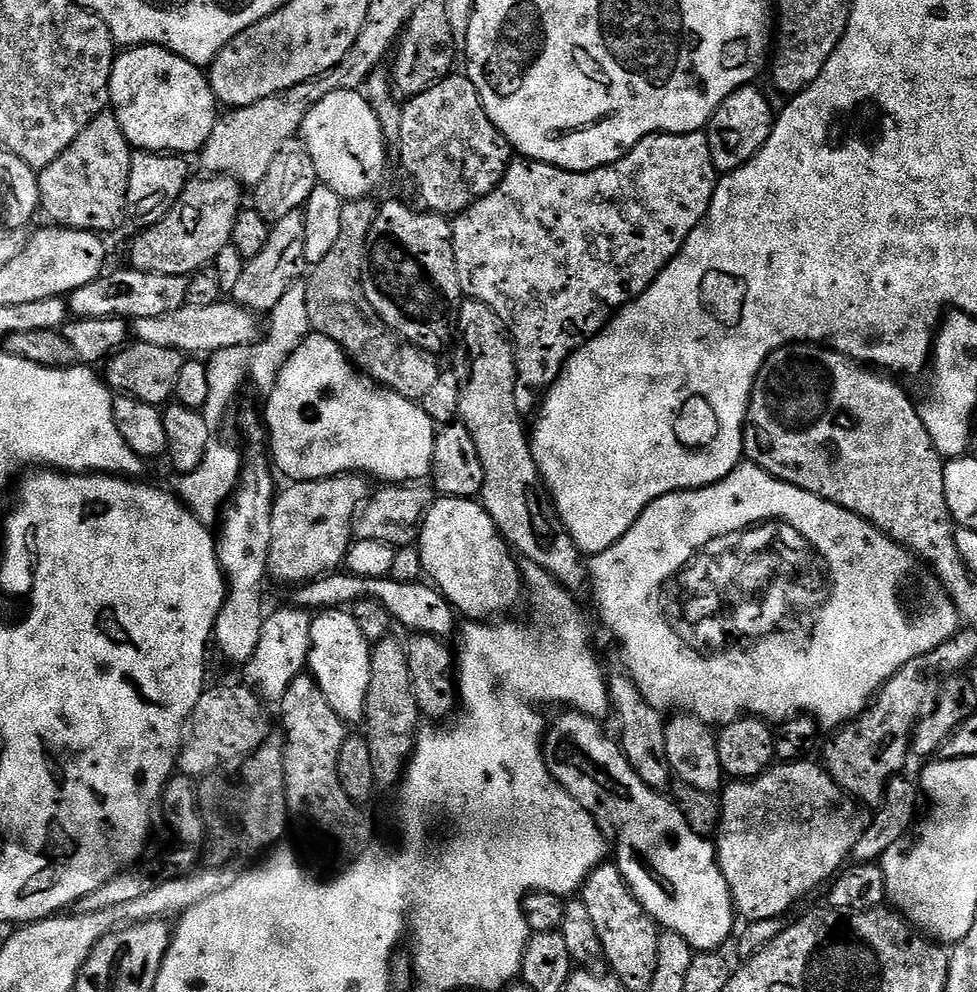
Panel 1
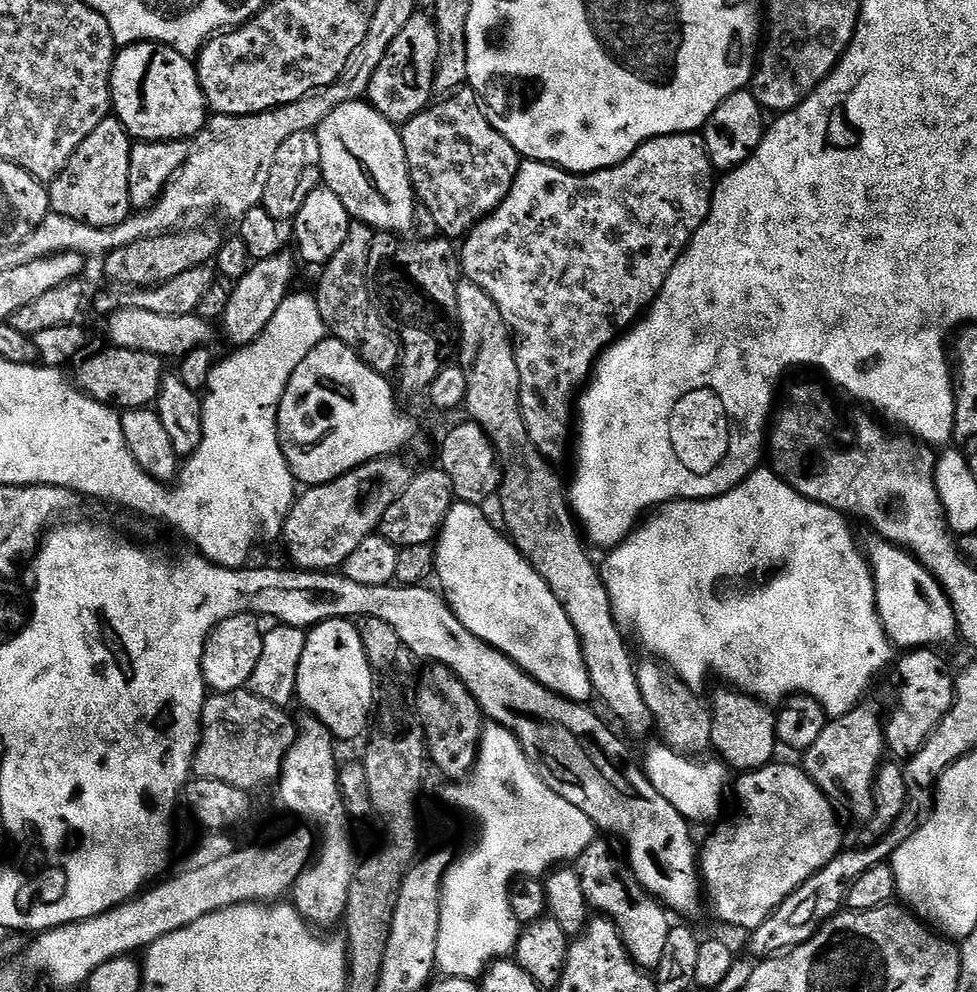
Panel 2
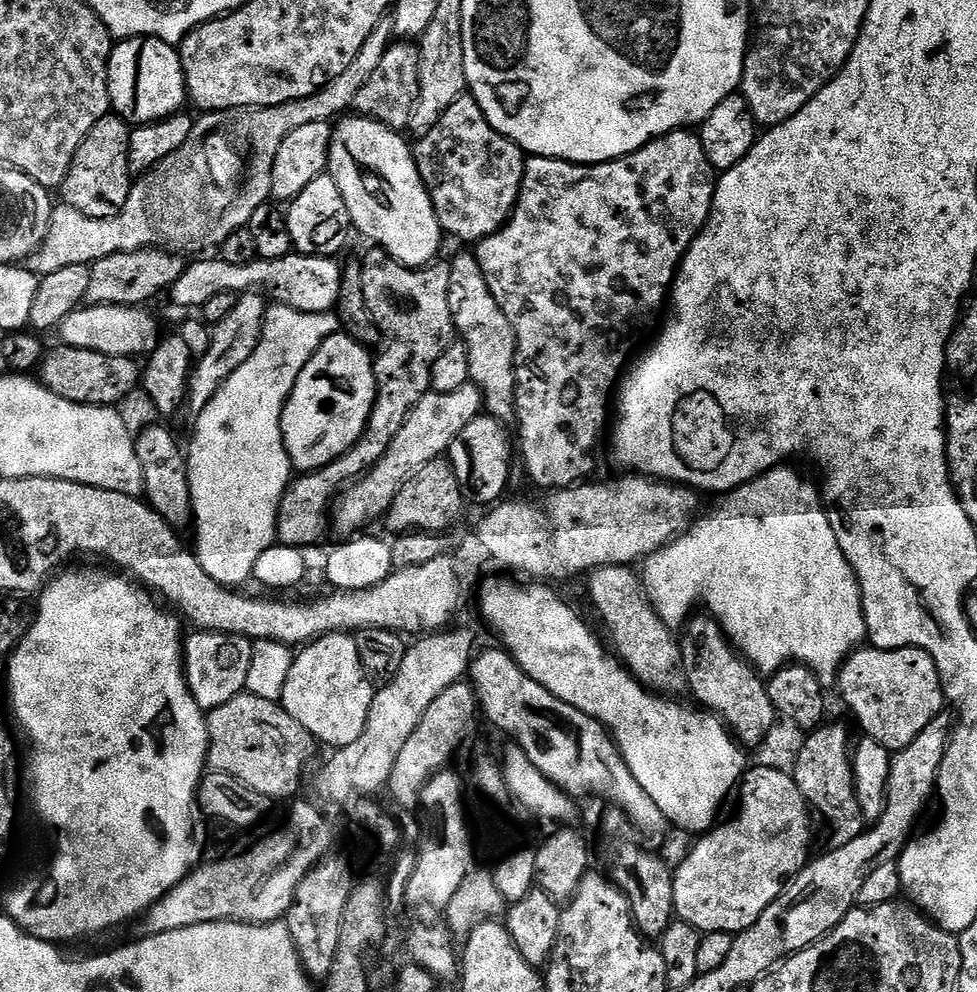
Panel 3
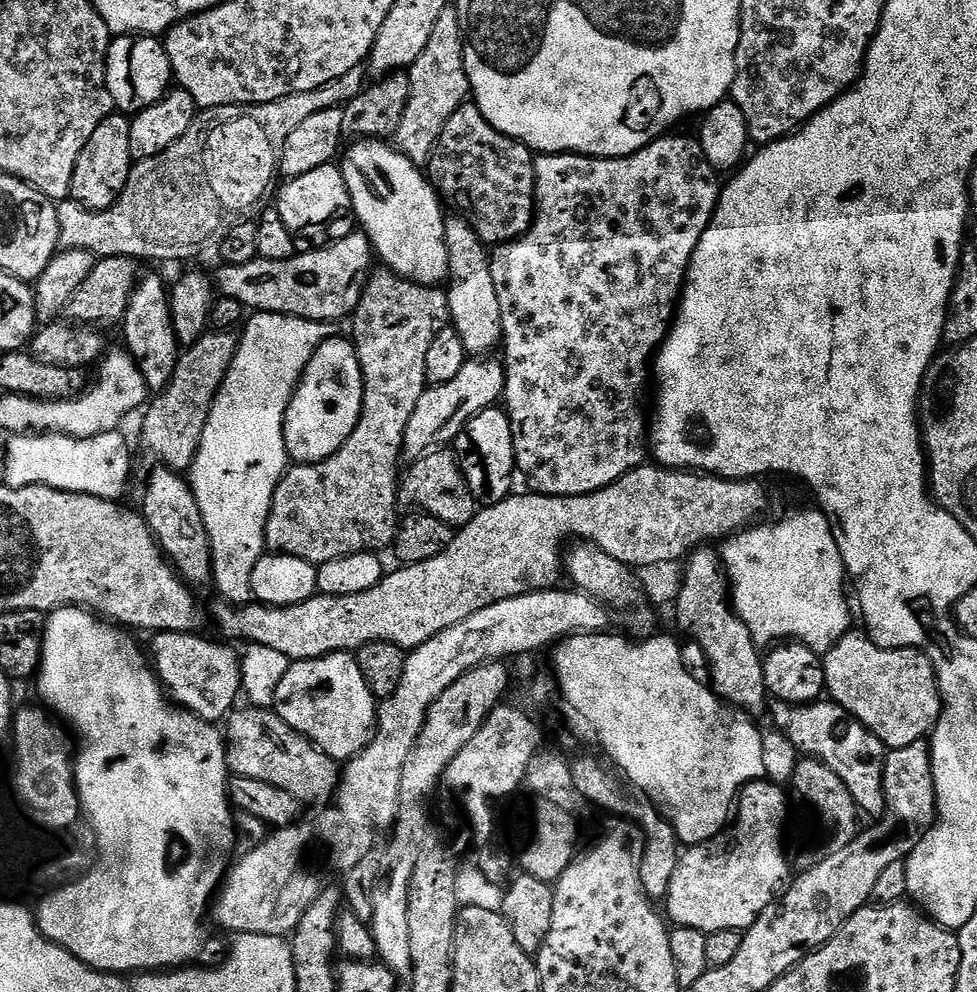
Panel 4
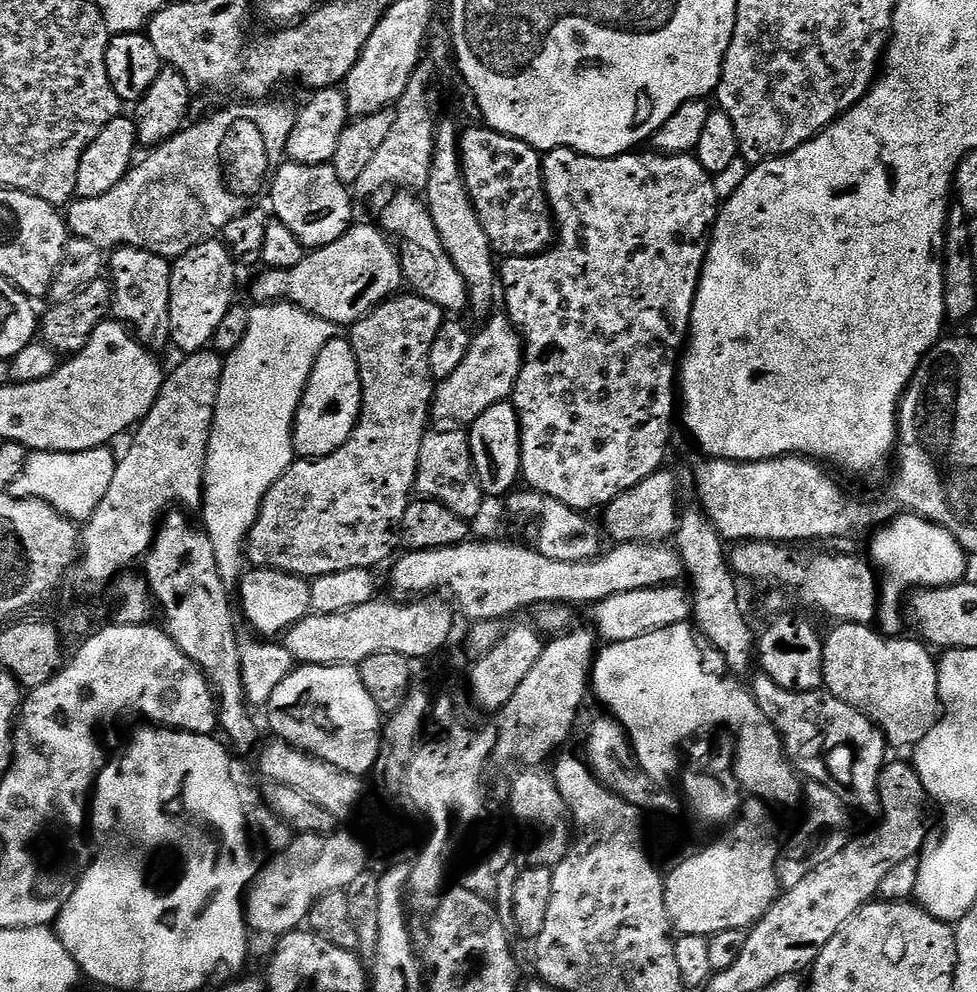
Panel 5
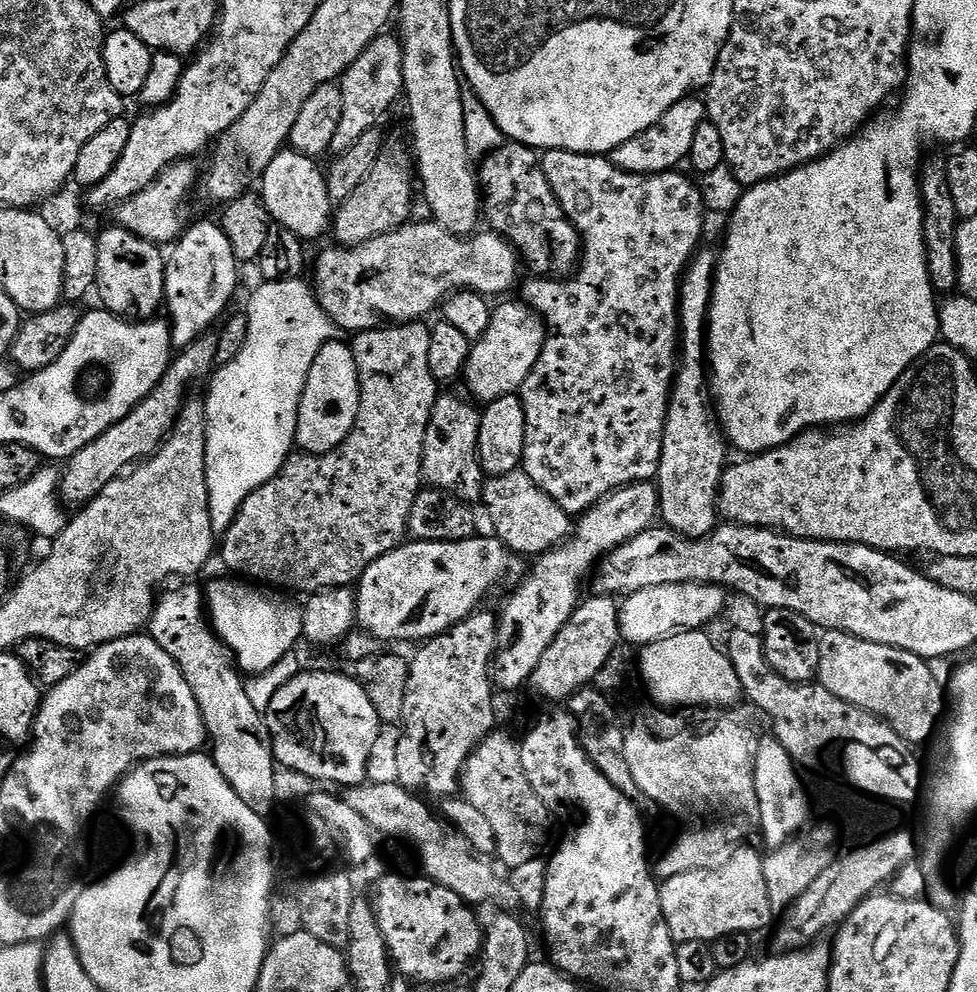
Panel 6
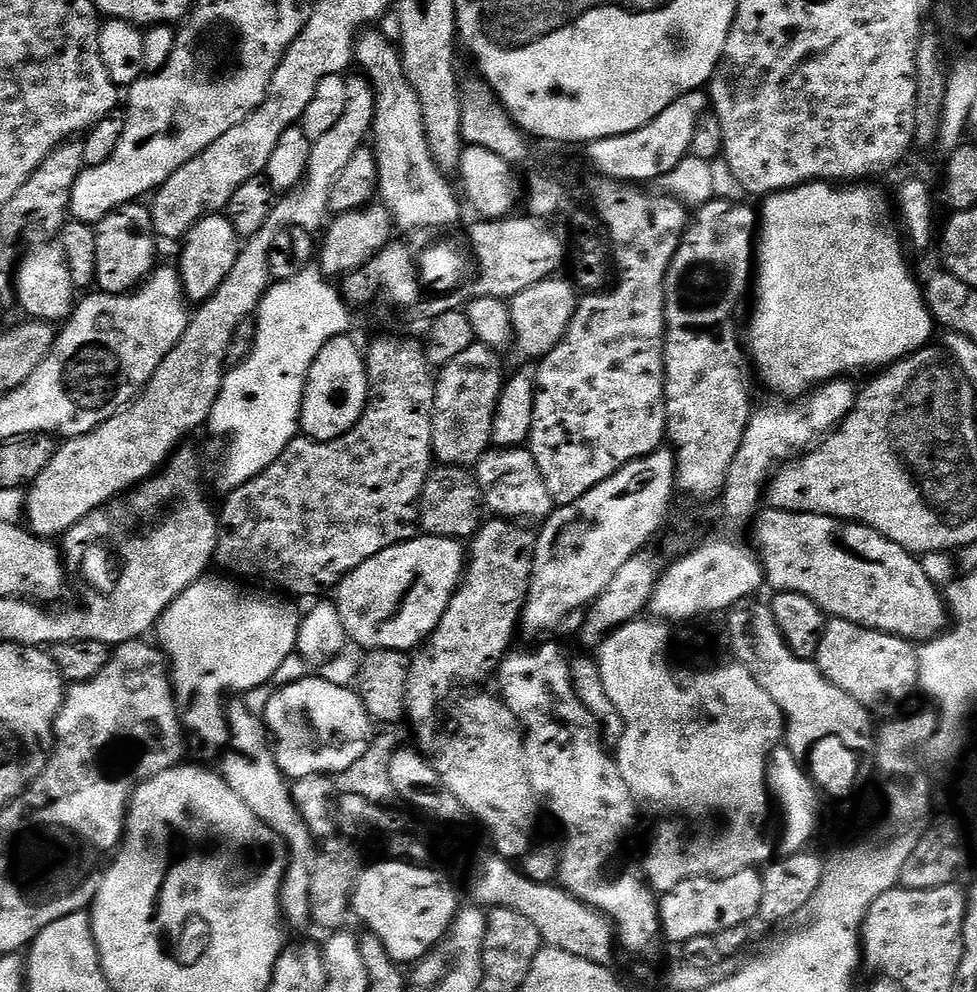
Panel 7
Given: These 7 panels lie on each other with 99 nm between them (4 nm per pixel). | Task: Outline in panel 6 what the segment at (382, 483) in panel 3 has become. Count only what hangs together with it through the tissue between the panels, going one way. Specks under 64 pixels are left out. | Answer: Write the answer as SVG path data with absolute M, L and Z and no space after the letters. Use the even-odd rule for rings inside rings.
M520 298L507 300L500 302L505 304L496 304L491 309L492 321L486 332L474 341L462 373L462 380L468 383L467 395L484 406L503 396L519 393L530 370L534 370L548 337L548 325L536 309Z

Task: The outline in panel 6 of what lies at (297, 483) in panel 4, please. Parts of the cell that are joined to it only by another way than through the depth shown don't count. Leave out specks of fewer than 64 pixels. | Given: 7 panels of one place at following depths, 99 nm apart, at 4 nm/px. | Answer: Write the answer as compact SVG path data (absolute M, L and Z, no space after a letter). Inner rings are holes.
M396 322L391 326L369 328L366 332L355 333L353 340L356 341L351 341L350 347L360 379L360 409L356 415L352 433L338 447L329 452L289 456L287 462L282 466L282 470L278 470L278 474L274 474L274 478L270 478L270 482L266 482L258 490L254 490L250 494L250 498L246 498L246 502L242 502L234 522L223 532L222 543L218 548L218 556L224 559L224 564L230 571L241 572L242 575L249 576L249 578L244 577L249 581L259 582L261 585L271 586L276 590L293 588L296 592L311 594L327 588L347 588L355 585L360 579L361 572L365 572L375 560L390 554L390 550L399 548L401 544L405 543L408 536L410 506L414 506L414 498L422 491L424 475L422 454L426 442L426 426L430 423L430 414L438 399L438 391L436 392L438 381L434 378L434 374L430 374L431 333L431 327L427 323L424 325L424 322Z

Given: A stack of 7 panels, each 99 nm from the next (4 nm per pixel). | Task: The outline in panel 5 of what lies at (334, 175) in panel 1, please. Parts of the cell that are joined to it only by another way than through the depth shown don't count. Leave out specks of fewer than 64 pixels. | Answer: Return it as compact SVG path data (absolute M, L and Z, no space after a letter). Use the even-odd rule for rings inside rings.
M402 192L397 200L392 201L384 212L384 218L380 221L381 227L391 235L398 235L408 240L420 253L412 256L412 267L406 270L407 283L414 286L413 291L428 301L432 301L447 313L460 314L464 308L469 307L469 292L465 279L453 264L453 260L446 255L441 235L438 234L433 216L428 210L427 203L418 200L410 192Z

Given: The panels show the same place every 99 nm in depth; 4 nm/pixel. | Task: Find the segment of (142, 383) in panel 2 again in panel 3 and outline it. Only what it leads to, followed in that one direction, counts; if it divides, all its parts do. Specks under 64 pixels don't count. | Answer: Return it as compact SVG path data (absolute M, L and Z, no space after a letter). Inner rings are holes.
M61 343L60 348L49 347L38 369L38 379L51 392L75 404L120 406L120 403L139 389L142 384L142 368L131 356L98 354L94 350L78 350Z

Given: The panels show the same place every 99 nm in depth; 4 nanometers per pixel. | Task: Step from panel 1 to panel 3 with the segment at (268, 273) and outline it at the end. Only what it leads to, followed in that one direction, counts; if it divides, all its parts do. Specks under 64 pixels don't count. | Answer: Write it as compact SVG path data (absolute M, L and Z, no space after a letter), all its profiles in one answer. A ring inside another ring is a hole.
M253 291L237 295L236 305L230 310L230 314L226 314L226 318L222 318L222 322L211 325L212 341L210 346L206 350L206 354L195 361L194 367L188 373L187 411L199 414L202 410L206 410L206 406L212 401L214 394L218 394L222 382L226 382L226 378L230 378L230 374L234 374L234 370L238 370L238 366L242 366L242 362L246 362L246 358L250 358L250 354L254 354L262 334L264 315L268 313L269 309L269 305L264 304L264 300L265 297L261 293Z

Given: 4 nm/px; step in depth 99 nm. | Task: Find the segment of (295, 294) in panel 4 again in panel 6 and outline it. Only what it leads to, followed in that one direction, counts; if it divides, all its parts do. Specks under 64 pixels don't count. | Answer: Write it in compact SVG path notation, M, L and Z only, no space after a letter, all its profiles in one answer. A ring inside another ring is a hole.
M409 222L382 234L370 242L362 242L353 248L331 246L316 260L314 291L337 329L344 328L349 334L366 332L381 327L385 322L416 322L431 308L439 309L442 301L453 290L470 289L485 297L503 297L521 279L522 257L510 241L491 230L480 230L470 236L459 236L441 224L416 224Z

